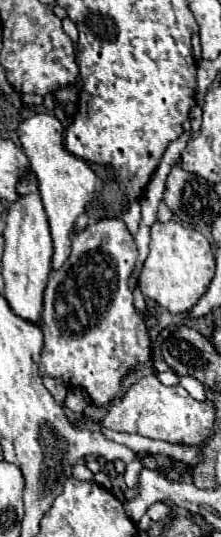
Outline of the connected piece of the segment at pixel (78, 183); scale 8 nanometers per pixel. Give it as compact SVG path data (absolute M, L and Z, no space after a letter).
M34 114L30 118L24 118L18 124L18 136L22 142L22 148L26 156L30 158L32 172L38 180L38 190L42 196L42 204L50 222L50 232L54 240L54 258L52 258L52 268L60 268L64 260L70 256L70 232L74 226L74 220L84 212L86 202L96 190L98 178L88 166L86 160L70 154L64 144L64 128L60 120L52 114Z

